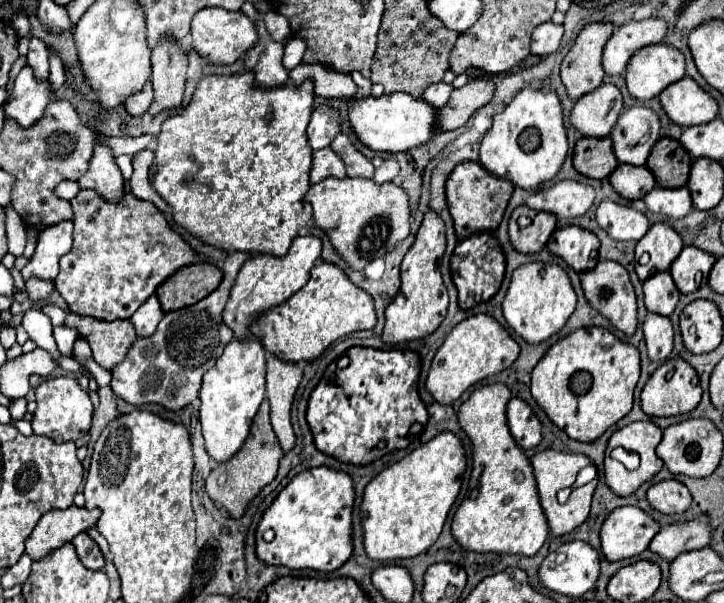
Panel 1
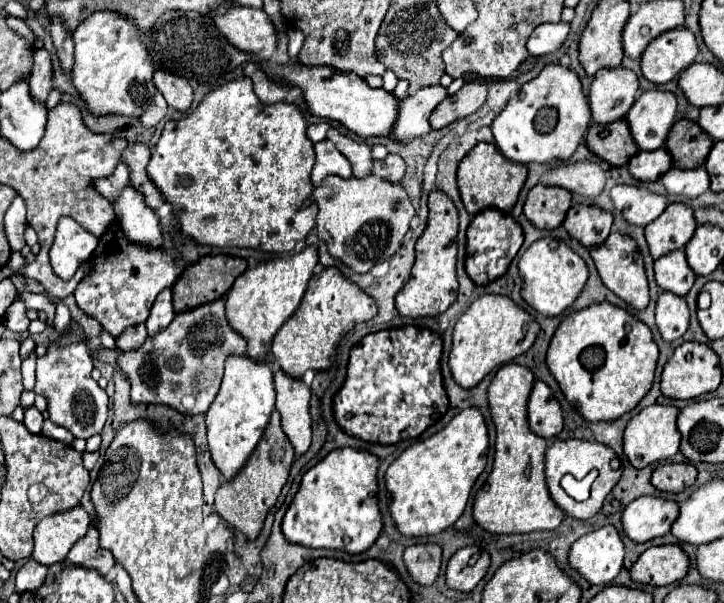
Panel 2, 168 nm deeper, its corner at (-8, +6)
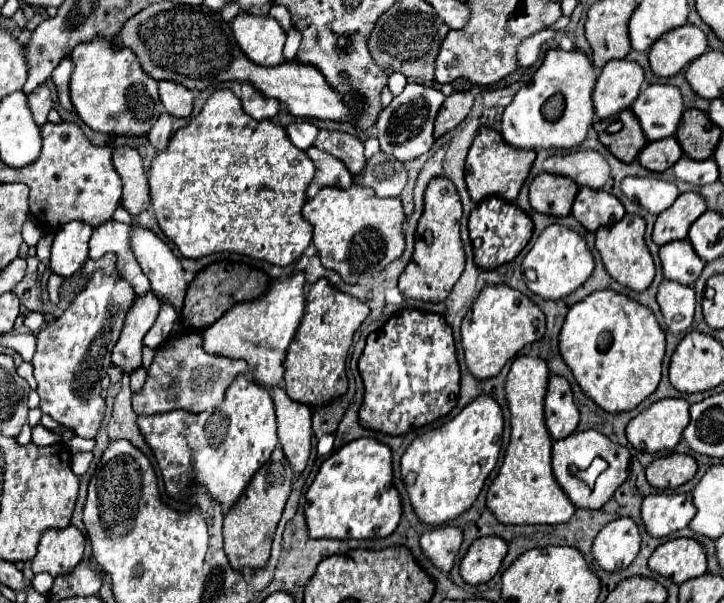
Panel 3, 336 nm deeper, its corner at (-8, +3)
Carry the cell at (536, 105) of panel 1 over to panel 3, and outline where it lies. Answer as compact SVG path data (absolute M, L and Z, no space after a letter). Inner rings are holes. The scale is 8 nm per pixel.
M550 49L530 85L522 87L502 113L502 139L516 149L574 149L594 123L594 65L582 51Z

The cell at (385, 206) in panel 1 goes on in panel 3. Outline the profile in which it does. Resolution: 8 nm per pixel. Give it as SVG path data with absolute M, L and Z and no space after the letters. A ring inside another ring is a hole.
M324 187L314 199L306 201L302 215L314 227L312 243L318 249L322 265L338 271L346 283L360 283L360 275L382 271L404 251L402 201L398 197L376 197L370 187Z

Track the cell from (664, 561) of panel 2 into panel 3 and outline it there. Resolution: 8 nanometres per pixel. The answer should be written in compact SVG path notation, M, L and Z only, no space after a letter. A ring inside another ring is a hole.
M694 539L666 541L648 559L648 569L680 585L706 573L706 553Z

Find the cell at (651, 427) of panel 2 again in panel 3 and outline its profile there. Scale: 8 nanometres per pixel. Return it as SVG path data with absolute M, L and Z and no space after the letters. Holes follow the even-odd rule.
M660 399L652 403L648 411L628 423L626 439L634 449L646 453L658 453L662 449L672 451L690 421L688 407L684 399Z

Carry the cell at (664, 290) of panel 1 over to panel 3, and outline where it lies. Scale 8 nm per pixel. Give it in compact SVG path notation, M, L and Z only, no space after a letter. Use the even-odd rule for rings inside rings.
M674 241L670 245L660 247L660 261L662 261L662 273L664 279L676 281L680 285L694 285L698 279L704 263L694 255L694 249L690 243L684 241Z

